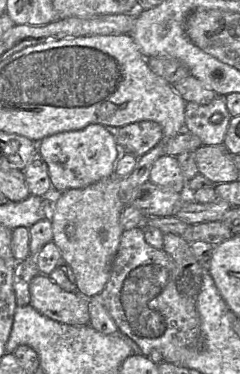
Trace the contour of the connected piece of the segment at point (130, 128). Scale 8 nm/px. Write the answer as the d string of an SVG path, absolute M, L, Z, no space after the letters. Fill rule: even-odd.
M139 121L120 127L117 143L121 152L141 157L163 140L163 129L154 121Z

